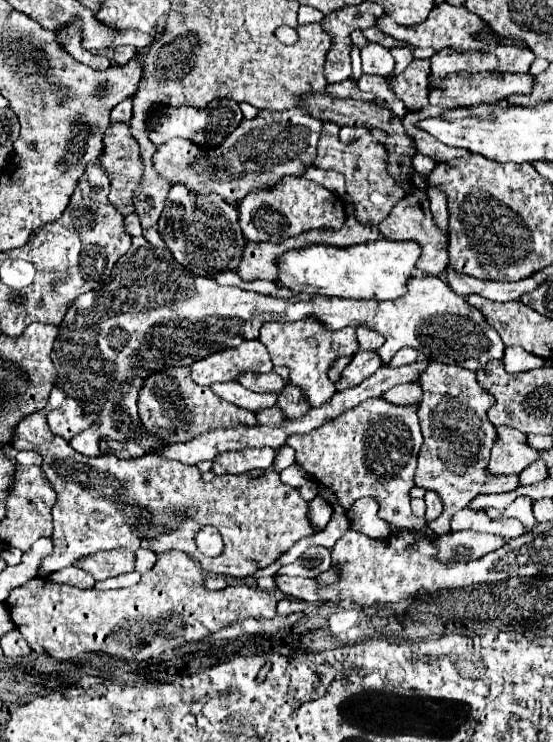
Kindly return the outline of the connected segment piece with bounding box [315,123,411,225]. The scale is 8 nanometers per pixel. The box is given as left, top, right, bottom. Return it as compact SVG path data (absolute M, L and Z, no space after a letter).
M325 123L325 129L321 133L319 147L317 147L315 165L337 171L345 177L347 195L351 195L351 199L353 199L357 221L369 223L369 225L379 225L389 215L393 205L401 197L407 195L407 191L411 189L411 179L405 179L405 183L395 183L395 179L389 173L385 173L385 147L381 143L377 143L369 133L349 145L343 145L337 137L337 131L339 131L339 127L335 123Z

